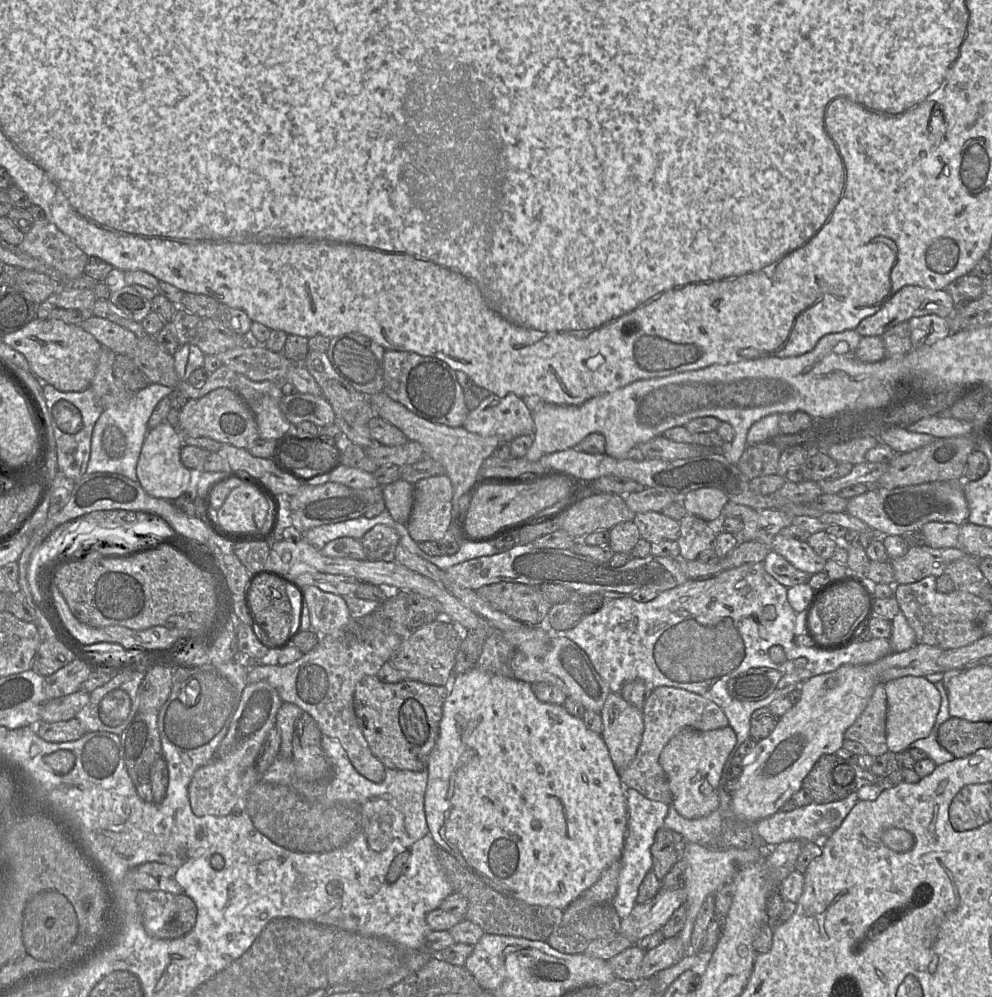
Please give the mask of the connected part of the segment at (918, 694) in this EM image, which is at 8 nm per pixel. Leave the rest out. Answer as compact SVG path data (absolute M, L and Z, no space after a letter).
M906 676L884 684L887 697L886 741L894 754L906 750L914 741L930 735L940 709L941 696L924 676Z

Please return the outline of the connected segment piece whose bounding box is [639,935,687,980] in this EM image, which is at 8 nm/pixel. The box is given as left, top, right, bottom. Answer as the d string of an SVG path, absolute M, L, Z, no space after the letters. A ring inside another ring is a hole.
M679 936L665 938L658 946L647 951L639 967L640 980L651 979L658 971L667 969L687 954L687 949Z

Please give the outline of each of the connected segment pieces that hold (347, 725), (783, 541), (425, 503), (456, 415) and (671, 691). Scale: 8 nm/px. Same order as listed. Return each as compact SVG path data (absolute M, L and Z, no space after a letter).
M374 617L351 619L338 633L320 637L319 644L297 661L281 665L256 664L249 668L248 684L265 681L279 693L283 702L297 705L317 723L322 735L337 739L354 768L365 778L381 783L386 767L371 752L354 711L357 683L366 676L377 675L382 665L402 643L386 620Z
M776 534L769 542L769 549L783 556L795 568L809 575L824 571L826 560L817 555L807 544Z
M445 474L417 481L413 508L406 523L411 538L418 542L441 541L452 521L453 487Z
M385 350L383 357L384 392L415 414L438 424L460 427L469 414L465 403L465 390L458 382L456 371L446 362L411 351Z
M660 686L653 689L643 708L644 731L635 758L622 771L618 772L625 789L633 788L648 799L672 804L673 795L663 767L659 763L659 756L669 740L683 728L699 731L710 731L729 726L729 721L723 710L713 701L690 692L683 688Z

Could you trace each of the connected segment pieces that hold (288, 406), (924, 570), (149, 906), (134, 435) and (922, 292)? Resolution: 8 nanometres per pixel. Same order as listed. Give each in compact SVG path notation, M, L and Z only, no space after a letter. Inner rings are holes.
M297 392L283 395L279 401L283 417L295 427L303 421L310 421L318 427L334 423L335 413L322 395Z
M923 545L909 547L905 555L891 559L889 562L893 569L895 584L909 584L920 581L927 576L939 577L944 574L945 568L951 562L963 558L975 559L959 547L932 548L930 546Z
M139 891L137 902L144 927L153 937L165 940L180 938L195 926L197 907L185 894Z
M149 384L146 388L136 392L126 403L103 409L92 430L90 458L86 474L116 473L126 476L132 481L138 481L136 466L144 439L149 430L148 420L158 402L169 396L172 390L164 385ZM107 426L117 427L125 437L126 449L123 456L118 459L110 458L102 447L102 434Z
M908 285L897 291L875 314L864 318L854 329L861 337L882 336L895 325L910 318L930 314L948 318L955 311L952 296L945 290L932 290L920 286Z

